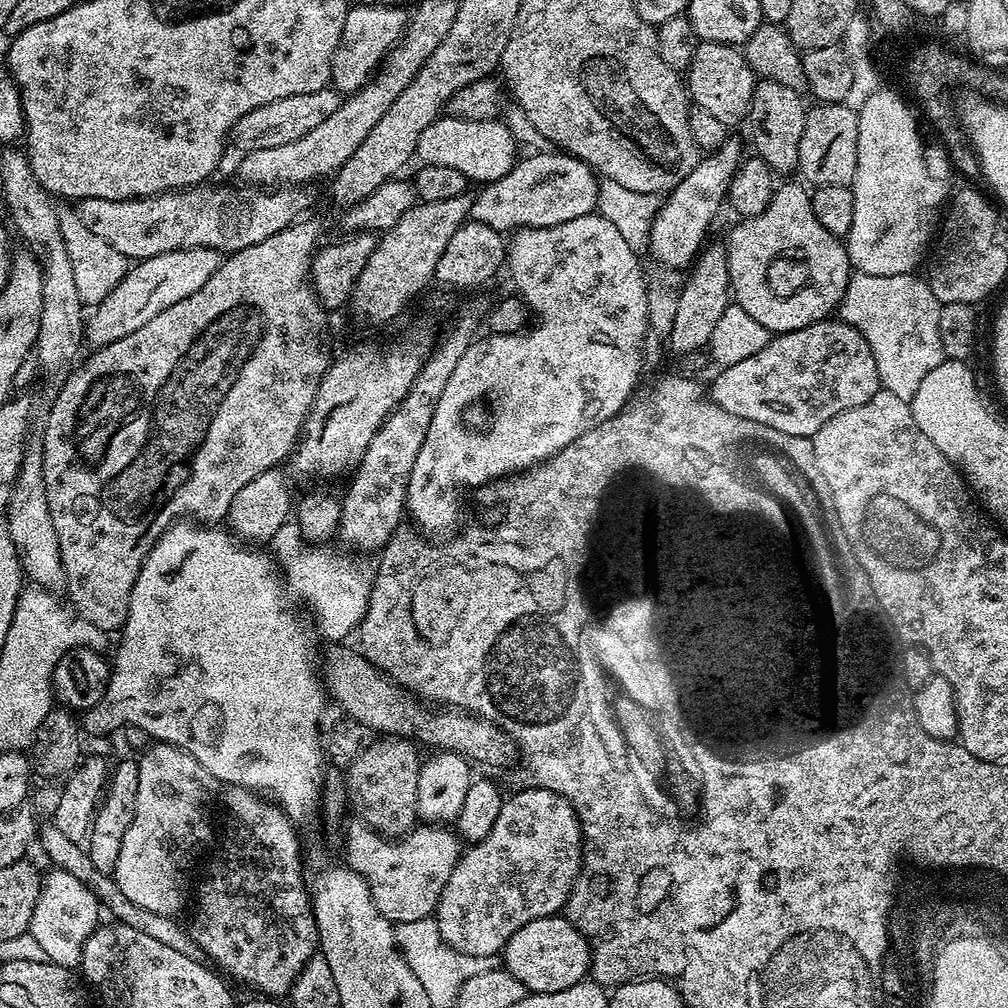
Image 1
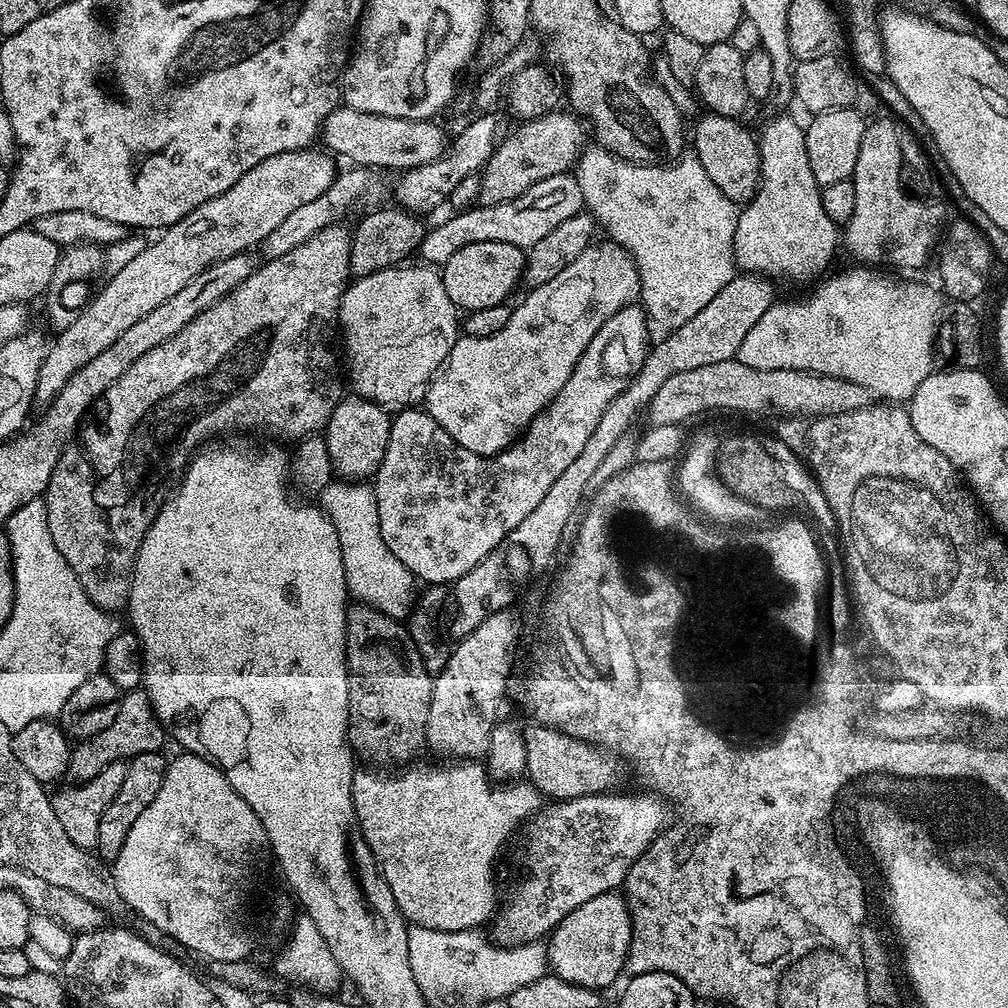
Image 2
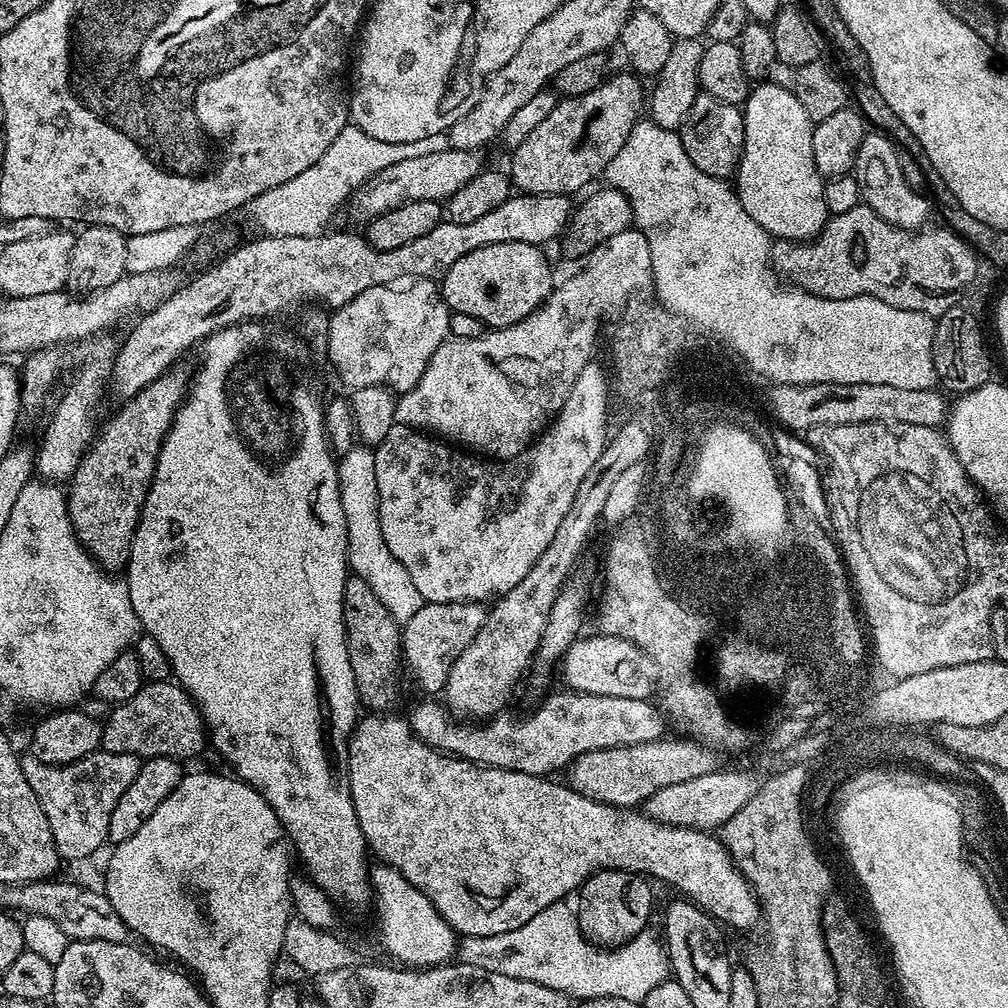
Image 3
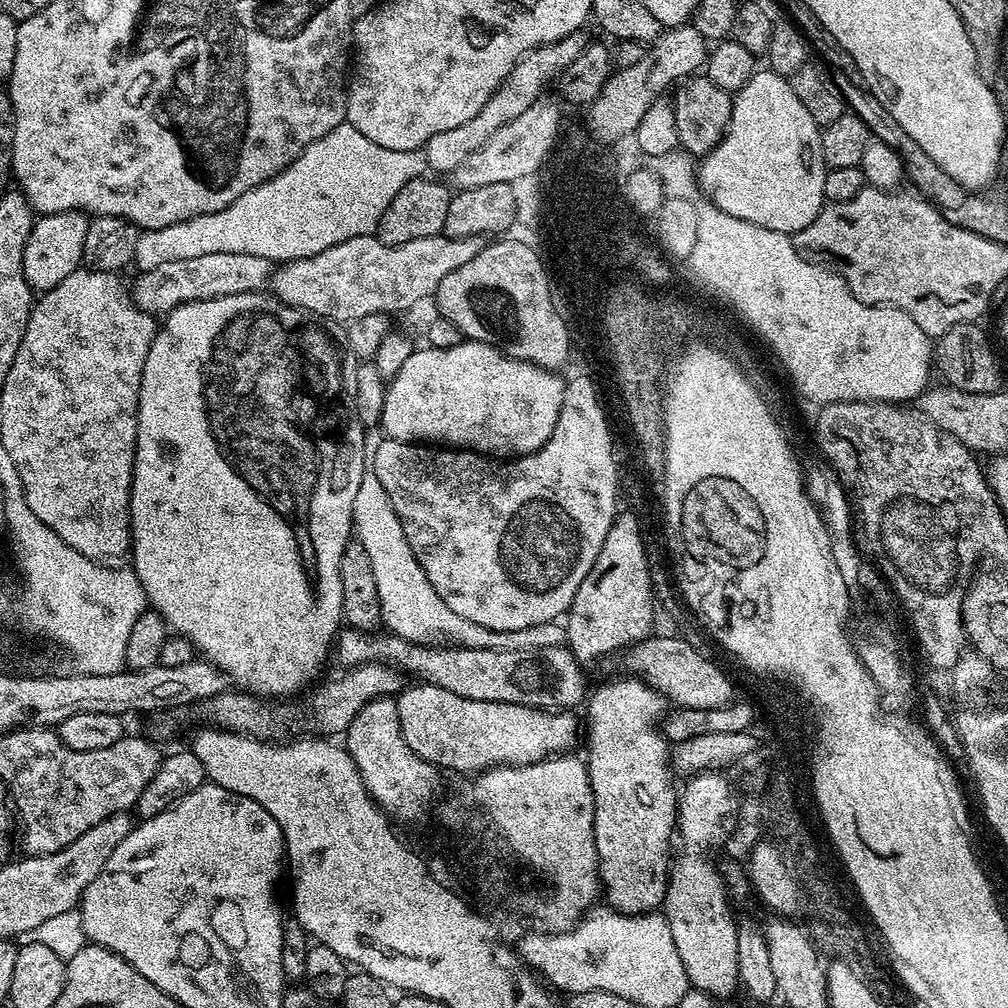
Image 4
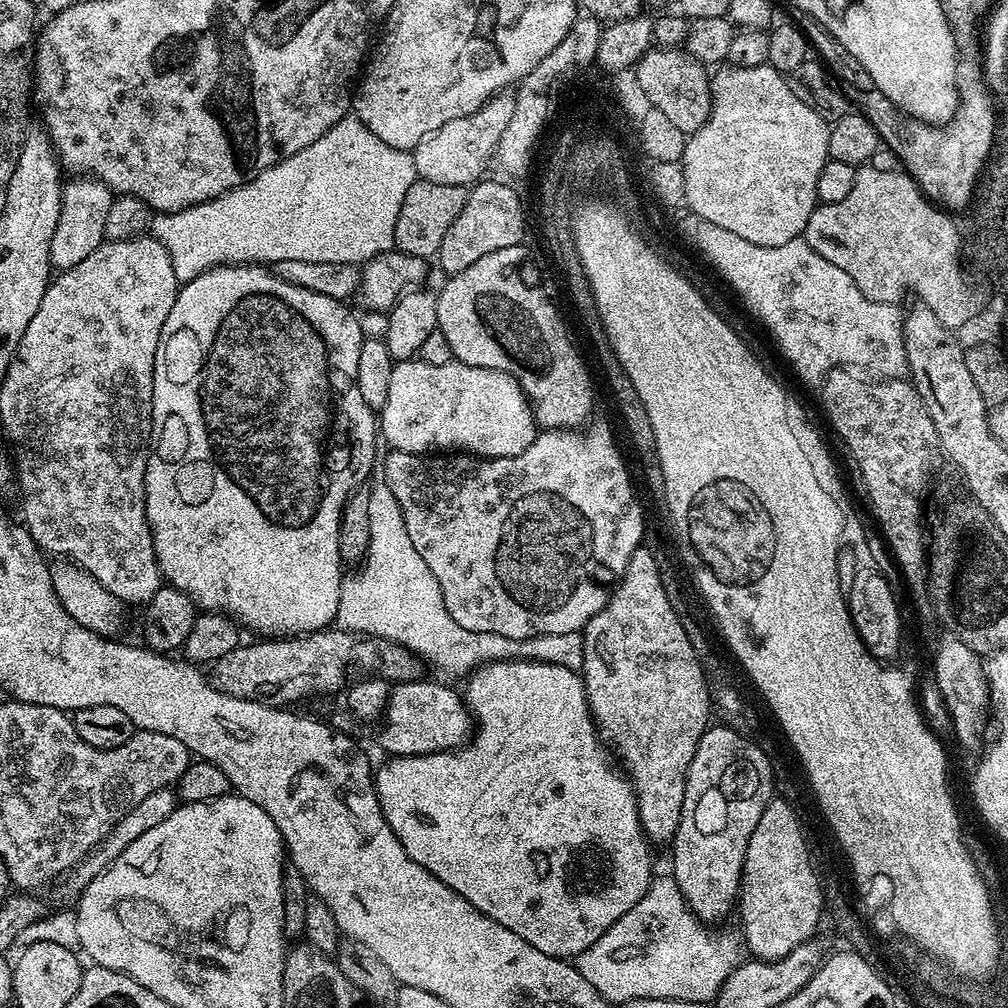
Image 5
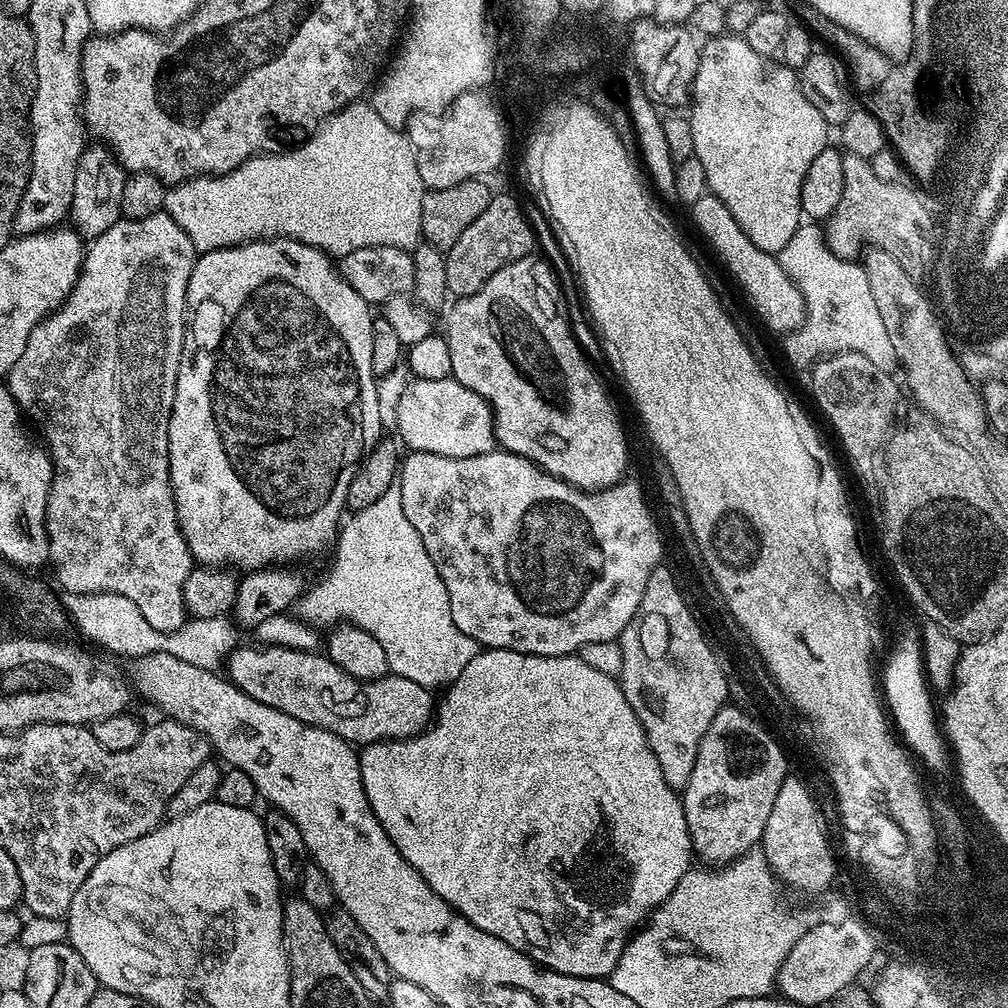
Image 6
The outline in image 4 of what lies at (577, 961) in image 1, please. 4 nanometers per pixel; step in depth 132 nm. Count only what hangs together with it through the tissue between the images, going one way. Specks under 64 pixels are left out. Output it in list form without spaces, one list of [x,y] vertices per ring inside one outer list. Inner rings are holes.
[[[628,678],[630,680],[608,680],[605,684],[600,684],[596,689],[591,689],[586,700],[588,706],[588,756],[586,763],[588,766],[588,777],[592,787],[592,797],[594,798],[594,843],[596,843],[596,853],[600,863],[600,887],[602,896],[607,907],[613,908],[615,912],[625,916],[641,916],[643,912],[655,912],[661,907],[666,898],[668,889],[668,874],[670,871],[670,856],[668,860],[668,846],[674,833],[678,828],[678,788],[672,785],[673,773],[670,771],[670,744],[663,731],[657,725],[661,723],[666,712],[666,700],[651,685],[639,678]]]

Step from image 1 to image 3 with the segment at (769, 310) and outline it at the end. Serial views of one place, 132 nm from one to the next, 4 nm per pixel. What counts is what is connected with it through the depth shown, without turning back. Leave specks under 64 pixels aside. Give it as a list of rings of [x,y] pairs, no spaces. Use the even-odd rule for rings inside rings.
[[[757,83],[742,105],[744,149],[734,173],[734,191],[746,214],[750,214],[750,218],[754,218],[769,236],[777,241],[784,240],[780,242],[807,242],[822,231],[830,215],[824,201],[825,177],[820,175],[818,166],[814,166],[814,125],[791,87],[768,83]]]

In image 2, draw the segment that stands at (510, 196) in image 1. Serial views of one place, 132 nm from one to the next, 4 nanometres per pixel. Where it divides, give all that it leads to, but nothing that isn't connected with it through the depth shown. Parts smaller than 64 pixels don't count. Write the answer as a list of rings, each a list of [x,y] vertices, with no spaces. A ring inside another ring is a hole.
[[[568,172],[558,173],[557,176],[546,178],[536,185],[530,186],[520,197],[500,205],[473,206],[457,211],[456,216],[441,222],[437,228],[429,227],[420,244],[419,259],[428,266],[442,266],[462,246],[474,246],[474,242],[506,242],[519,248],[529,250],[536,242],[550,234],[556,226],[574,218],[582,212],[584,199],[582,190],[578,190],[575,175]]]

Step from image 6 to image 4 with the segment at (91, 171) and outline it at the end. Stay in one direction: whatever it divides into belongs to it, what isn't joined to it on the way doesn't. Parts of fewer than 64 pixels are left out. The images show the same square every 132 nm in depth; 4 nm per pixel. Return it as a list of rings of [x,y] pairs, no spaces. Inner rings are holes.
[[[59,212],[49,216],[41,215],[33,223],[22,254],[22,270],[30,287],[37,293],[48,292],[62,278],[70,278],[74,270],[81,267],[86,246],[86,230],[89,217],[82,212]]]

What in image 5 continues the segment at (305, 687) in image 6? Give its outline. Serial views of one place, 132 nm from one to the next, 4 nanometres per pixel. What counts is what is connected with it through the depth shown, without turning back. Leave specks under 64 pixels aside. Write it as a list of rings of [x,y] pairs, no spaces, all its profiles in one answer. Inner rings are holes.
[[[419,678],[417,680],[406,681],[404,683],[397,683],[395,687],[388,693],[388,707],[384,710],[382,717],[382,725],[384,729],[380,732],[380,744],[388,751],[388,754],[392,756],[421,756],[422,754],[434,754],[435,752],[447,752],[454,748],[459,748],[468,743],[473,731],[474,721],[472,713],[469,712],[467,704],[464,703],[463,695],[459,691],[456,692],[452,688],[447,688],[444,684],[435,684],[432,680],[426,680],[427,678]]]

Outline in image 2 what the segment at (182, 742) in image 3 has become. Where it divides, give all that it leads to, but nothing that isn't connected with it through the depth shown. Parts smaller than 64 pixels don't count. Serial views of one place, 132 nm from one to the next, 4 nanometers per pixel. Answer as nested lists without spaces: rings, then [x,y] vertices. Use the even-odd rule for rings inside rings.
[[[143,690],[125,691],[120,701],[120,713],[114,718],[114,722],[110,722],[110,726],[106,726],[106,730],[98,730],[98,734],[94,734],[89,740],[79,741],[72,748],[67,779],[72,782],[83,782],[102,774],[102,770],[106,770],[106,766],[111,764],[133,760],[138,754],[161,751],[165,747],[163,745],[164,736],[166,740],[166,730],[160,725],[160,719],[154,714],[152,703],[148,701],[147,694]]]

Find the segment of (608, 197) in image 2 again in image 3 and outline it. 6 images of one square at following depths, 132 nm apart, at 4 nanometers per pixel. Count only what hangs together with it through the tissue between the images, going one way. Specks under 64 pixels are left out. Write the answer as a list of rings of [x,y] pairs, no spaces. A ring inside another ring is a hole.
[[[650,118],[638,119],[602,176],[608,179],[607,187],[616,188],[629,200],[635,227],[650,242],[655,295],[660,295],[661,302],[676,315],[673,317],[711,328],[780,328],[782,384],[886,382],[886,386],[909,390],[937,387],[932,353],[936,328],[872,328],[872,324],[858,324],[856,328],[858,304],[835,303],[799,286],[785,286],[772,265],[773,237],[746,214],[727,179],[706,174],[690,162],[679,131],[666,130]]]

